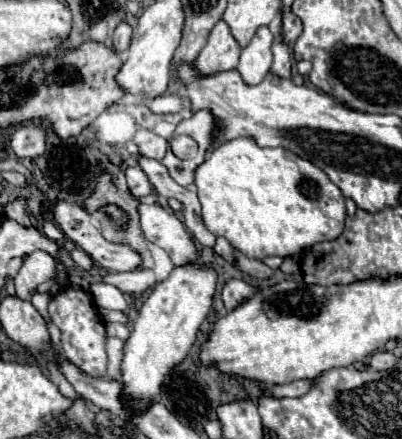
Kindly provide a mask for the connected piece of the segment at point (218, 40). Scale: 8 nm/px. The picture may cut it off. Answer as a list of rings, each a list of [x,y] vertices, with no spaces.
[[[220,20],[208,36],[208,44],[194,60],[194,70],[200,76],[214,76],[226,70],[234,70],[238,66],[238,56],[238,42],[234,42],[234,36],[230,34],[226,22]]]

